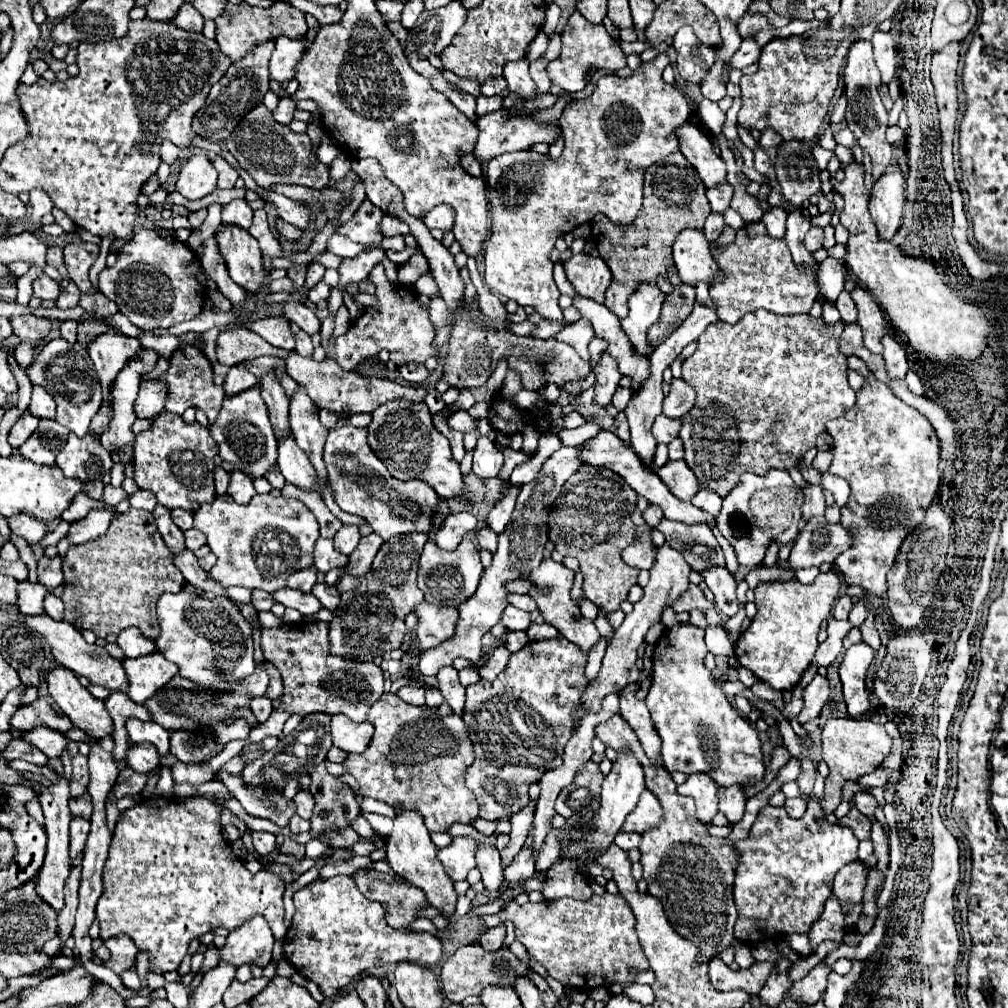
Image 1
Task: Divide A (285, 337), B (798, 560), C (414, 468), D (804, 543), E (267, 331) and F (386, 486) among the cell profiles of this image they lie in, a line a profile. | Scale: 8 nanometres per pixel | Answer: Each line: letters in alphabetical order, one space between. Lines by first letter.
A E
B D
C
F

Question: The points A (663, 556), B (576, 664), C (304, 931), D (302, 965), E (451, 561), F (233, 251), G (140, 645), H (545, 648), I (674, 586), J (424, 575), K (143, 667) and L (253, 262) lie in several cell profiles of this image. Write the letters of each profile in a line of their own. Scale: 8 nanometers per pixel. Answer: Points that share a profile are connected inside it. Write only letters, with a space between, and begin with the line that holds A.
A I
B H
C D
E J
F L
G
K

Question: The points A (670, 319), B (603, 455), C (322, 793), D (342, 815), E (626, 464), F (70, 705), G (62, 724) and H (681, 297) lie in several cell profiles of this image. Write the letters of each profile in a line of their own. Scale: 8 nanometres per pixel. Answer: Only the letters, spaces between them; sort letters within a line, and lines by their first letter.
A H
B E
C D
F
G

